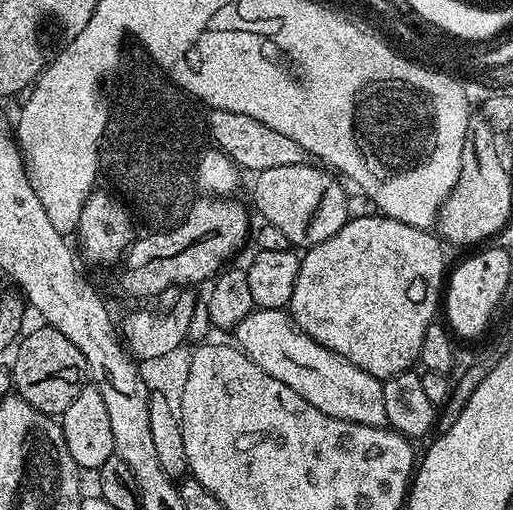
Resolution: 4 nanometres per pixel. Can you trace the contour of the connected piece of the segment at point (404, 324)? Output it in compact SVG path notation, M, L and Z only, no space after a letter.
M382 214L375 216L359 216L348 219L333 238L325 242L315 244L302 253L299 262L299 273L297 274L297 286L293 286L293 298L289 305L290 315L293 317L297 327L307 336L312 336L322 348L333 350L339 356L344 356L353 366L373 374L379 380L388 380L408 371L418 361L421 342L425 338L425 330L436 319L435 311L441 308L441 293L445 288L445 268L443 272L443 248L440 237L434 231L425 228L414 228L409 226L405 220L394 220Z

